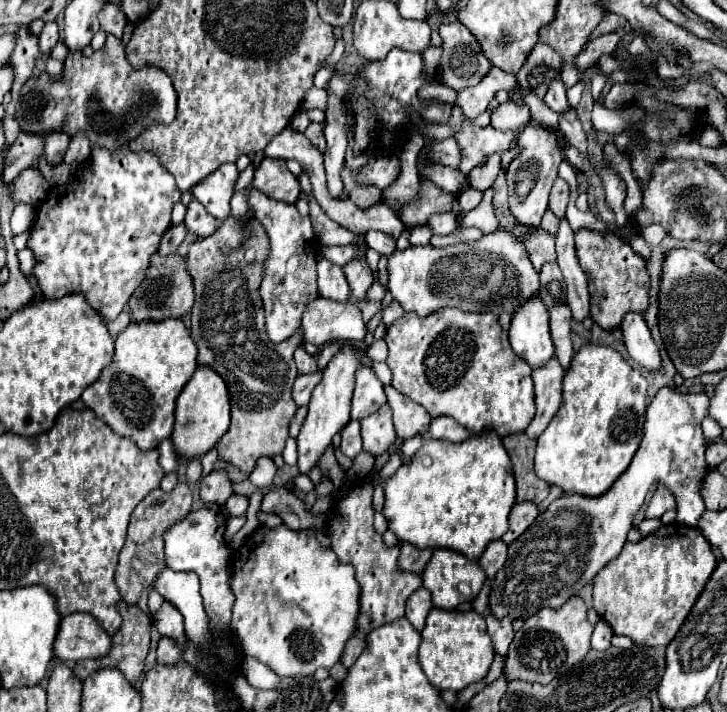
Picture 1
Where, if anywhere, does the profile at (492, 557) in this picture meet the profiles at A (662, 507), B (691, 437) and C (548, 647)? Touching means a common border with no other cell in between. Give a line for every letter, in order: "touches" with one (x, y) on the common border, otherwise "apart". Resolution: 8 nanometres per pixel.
A: apart
B: touches (502, 565)
C: apart

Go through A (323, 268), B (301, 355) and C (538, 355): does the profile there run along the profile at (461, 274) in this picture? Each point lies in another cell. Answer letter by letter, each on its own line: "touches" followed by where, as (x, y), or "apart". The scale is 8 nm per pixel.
A: apart
B: apart
C: touches (523, 302)

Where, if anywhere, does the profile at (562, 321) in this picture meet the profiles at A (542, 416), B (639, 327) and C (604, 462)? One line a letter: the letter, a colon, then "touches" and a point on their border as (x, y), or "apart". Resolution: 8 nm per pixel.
A: touches (559, 362)
B: apart
C: touches (570, 361)

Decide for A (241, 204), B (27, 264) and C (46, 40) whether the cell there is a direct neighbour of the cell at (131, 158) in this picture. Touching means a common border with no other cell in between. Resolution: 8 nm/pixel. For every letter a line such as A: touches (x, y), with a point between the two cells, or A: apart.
A: apart
B: touches (35, 264)
C: apart

